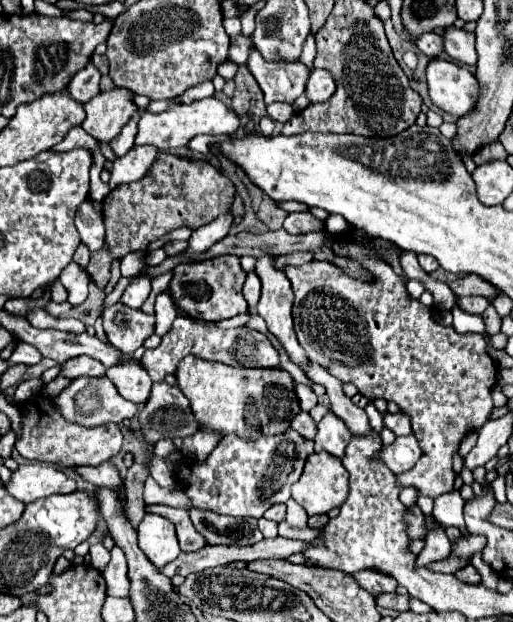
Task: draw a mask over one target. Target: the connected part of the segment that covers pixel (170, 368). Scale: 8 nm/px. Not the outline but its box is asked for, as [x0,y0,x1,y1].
[141,316,279,382]

